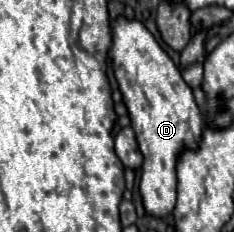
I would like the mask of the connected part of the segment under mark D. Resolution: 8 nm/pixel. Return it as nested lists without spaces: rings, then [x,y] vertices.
[[[119,18],[113,24],[113,48],[109,54],[143,154],[139,184],[143,206],[149,216],[171,214],[177,196],[177,160],[185,150],[197,150],[201,146],[205,128],[203,114],[195,104],[191,88],[181,78],[179,68],[141,22]]]

